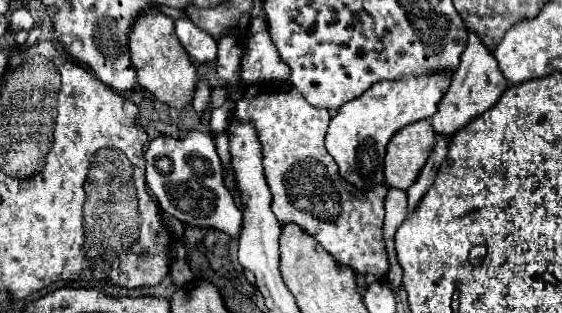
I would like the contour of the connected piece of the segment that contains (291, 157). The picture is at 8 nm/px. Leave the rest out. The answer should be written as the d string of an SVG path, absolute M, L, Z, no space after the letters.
M285 80L249 84L235 102L233 120L255 124L263 152L265 180L273 196L271 210L279 224L301 226L339 264L361 274L383 278L389 270L383 242L383 200L387 186L375 186L365 194L341 180L337 164L323 144L331 114L323 108L313 108L303 94Z

